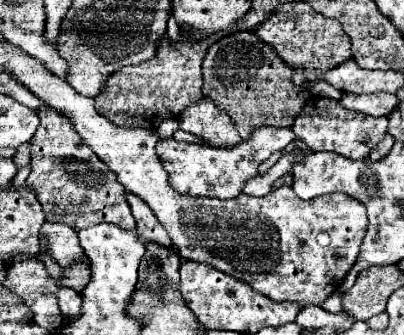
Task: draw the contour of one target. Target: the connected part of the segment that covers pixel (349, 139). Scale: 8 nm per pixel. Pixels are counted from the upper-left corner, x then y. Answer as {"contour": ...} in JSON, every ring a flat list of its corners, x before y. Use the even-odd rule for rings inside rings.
{"contour":[[314,99,304,107,300,117,294,121,292,131,296,133,296,137,304,139,304,143,312,151,334,151,348,159,364,159,386,135,386,125,386,117,368,117,356,111,344,111,344,107,340,107,340,101]]}

